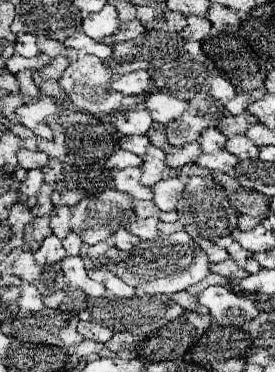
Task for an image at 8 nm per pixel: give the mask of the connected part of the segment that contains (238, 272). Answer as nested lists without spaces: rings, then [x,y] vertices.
[[[226,259],[226,261],[222,261],[222,263],[212,263],[212,265],[210,265],[210,271],[212,271],[212,273],[218,273],[218,275],[222,275],[222,277],[226,277],[228,281],[238,281],[238,279],[242,279],[242,277],[248,275],[248,273],[246,273],[242,267],[238,267],[232,259]]]

